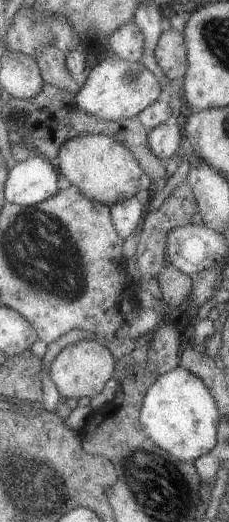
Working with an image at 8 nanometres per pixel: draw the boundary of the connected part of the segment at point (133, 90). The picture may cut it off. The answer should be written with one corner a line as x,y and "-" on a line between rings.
111,57
92,67
85,83
73,97
74,105
97,119
119,121
135,116
148,105
157,102
160,85
154,74
144,69
140,62
130,62

